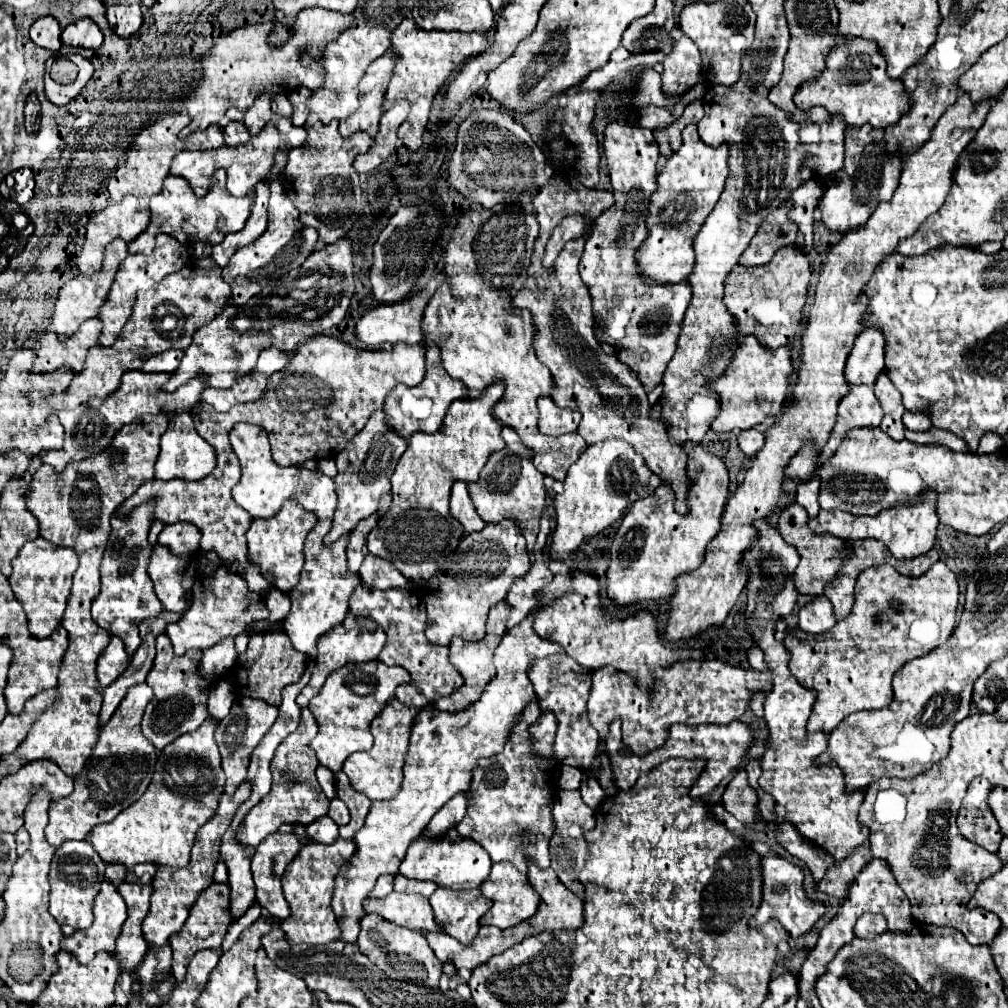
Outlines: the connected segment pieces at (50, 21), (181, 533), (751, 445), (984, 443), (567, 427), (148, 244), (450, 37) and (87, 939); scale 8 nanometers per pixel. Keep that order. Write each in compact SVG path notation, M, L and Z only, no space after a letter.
M43 16L31 26L31 40L47 50L57 52L61 48L61 26L53 16Z
M175 522L173 526L165 526L157 538L157 544L169 546L173 554L185 556L199 550L201 532L191 522Z
M755 428L745 430L745 432L739 434L739 448L741 448L747 456L755 456L755 454L761 450L763 444L765 444L765 436L763 436L759 430L755 430Z
M985 434L985 438L981 440L979 444L979 450L977 454L989 454L999 450L1003 446L1003 438L997 436L997 434Z
M541 396L539 400L539 430L547 436L561 436L567 432L575 432L581 416L573 410L559 408L551 402L549 396Z
M225 168L215 170L215 174L211 178L211 188L203 198L193 194L191 186L185 182L185 178L169 174L163 182L161 192L151 198L151 206L149 206L151 224L137 240L131 242L131 252L149 254L155 248L155 236L161 232L175 236L185 246L195 246L197 242L207 242L207 244L215 246L215 244L221 244L229 232L243 230L245 222L249 218L249 212L251 212L251 200L231 196L225 188L225 174L227 174Z
M405 18L393 32L391 48L401 58L389 82L385 100L387 100L387 106L391 106L393 100L401 100L401 98L407 98L411 102L411 112L407 120L399 126L397 136L403 140L407 148L417 150L423 144L421 138L429 120L433 98L439 92L439 88L445 84L445 80L453 70L459 70L467 60L485 52L489 48L489 42L487 42L487 36L481 32L457 34L457 32L445 32L445 30L421 30L413 22L413 18Z
M103 882L101 892L95 898L93 906L95 920L85 930L75 930L71 936L61 940L61 948L75 954L81 964L89 964L99 950L113 954L117 934L125 922L125 900L113 886L113 882Z

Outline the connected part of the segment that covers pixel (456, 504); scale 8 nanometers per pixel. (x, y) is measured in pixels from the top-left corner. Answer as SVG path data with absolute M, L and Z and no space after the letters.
M455 482L451 490L451 514L465 526L465 532L477 532L487 524L477 514L473 500L469 498L467 482Z

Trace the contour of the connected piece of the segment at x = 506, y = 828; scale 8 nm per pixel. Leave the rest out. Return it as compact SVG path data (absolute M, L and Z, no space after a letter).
M533 700L515 724L505 750L497 756L479 760L469 788L473 802L457 826L457 832L479 842L493 862L507 860L523 874L527 874L529 860L539 868L549 868L549 840L555 834L551 804L557 764L549 762L549 758L537 758L537 754L533 754L533 742L529 742L529 724L539 716L541 708Z

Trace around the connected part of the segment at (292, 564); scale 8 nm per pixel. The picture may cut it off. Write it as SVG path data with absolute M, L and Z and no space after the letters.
M287 500L279 510L279 514L275 514L273 518L267 520L255 518L251 522L251 528L247 530L249 564L259 566L263 578L269 580L271 586L279 588L281 592L289 592L293 584L299 580L299 572L303 566L303 542L315 524L317 524L317 516L313 516L293 500Z

